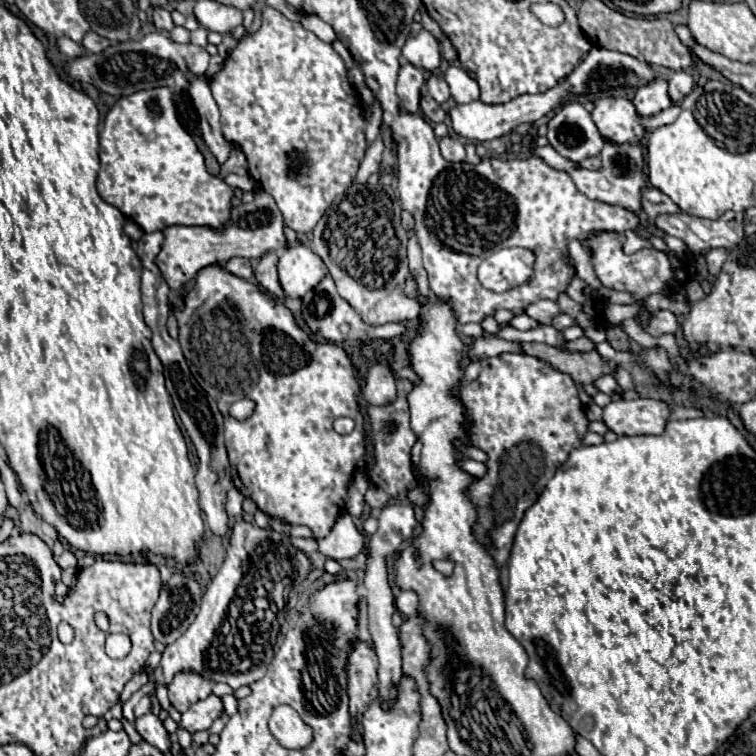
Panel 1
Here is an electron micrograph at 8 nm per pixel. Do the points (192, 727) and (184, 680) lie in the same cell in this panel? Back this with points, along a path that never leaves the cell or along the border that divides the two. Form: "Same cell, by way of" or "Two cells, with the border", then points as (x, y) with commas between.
Two cells, with the border (182, 714), (187, 709), (189, 709), (189, 707), (192, 707), (197, 701), (207, 699), (209, 695), (213, 694)

